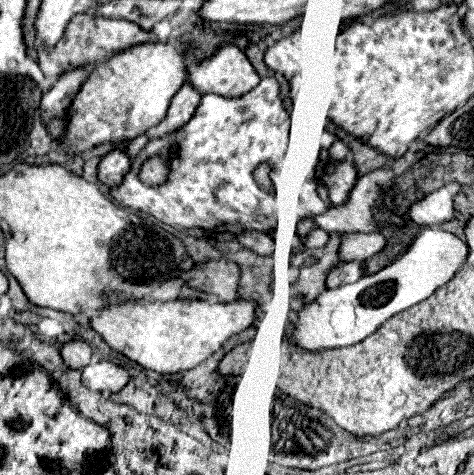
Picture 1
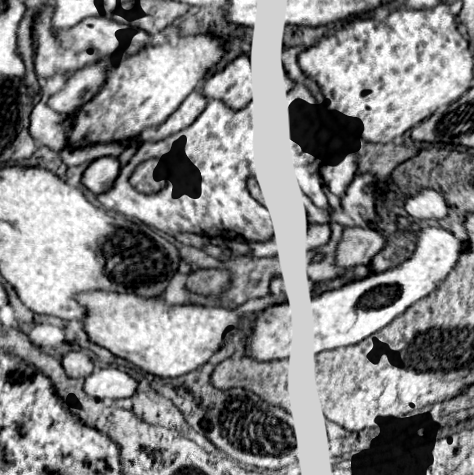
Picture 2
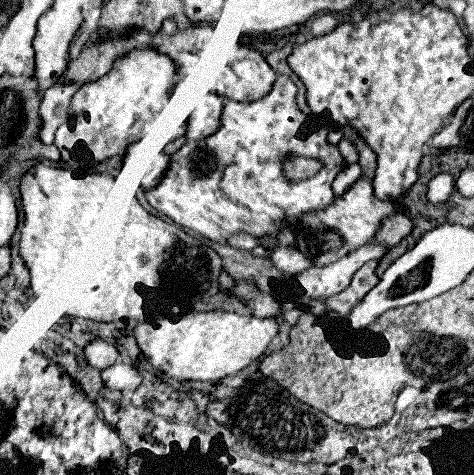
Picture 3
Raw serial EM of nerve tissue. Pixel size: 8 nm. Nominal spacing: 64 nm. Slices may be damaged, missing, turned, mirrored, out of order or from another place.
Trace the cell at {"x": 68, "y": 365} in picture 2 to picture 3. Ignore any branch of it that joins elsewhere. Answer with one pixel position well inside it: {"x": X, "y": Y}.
{"x": 100, "y": 355}

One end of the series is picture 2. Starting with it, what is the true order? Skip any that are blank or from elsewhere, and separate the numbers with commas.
2, 1, 3

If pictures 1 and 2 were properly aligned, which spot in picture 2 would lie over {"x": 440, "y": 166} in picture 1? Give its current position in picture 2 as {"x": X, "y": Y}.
{"x": 432, "y": 159}

